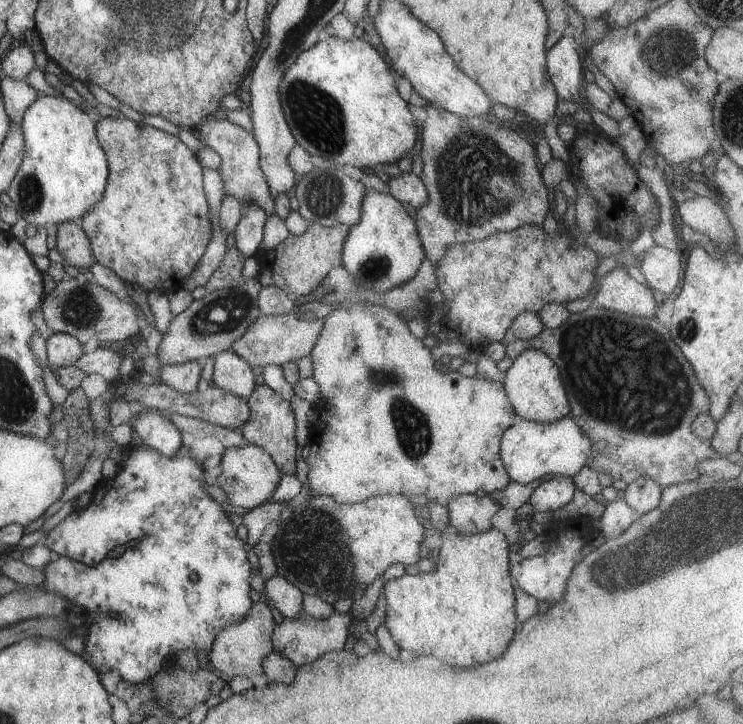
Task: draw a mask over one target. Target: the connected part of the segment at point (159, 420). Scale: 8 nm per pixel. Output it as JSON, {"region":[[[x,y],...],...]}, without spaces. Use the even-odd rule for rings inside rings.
{"region":[[[140,410],[134,418],[133,432],[136,432],[144,443],[162,456],[172,458],[182,448],[181,432],[174,426],[174,422],[151,410]]]}

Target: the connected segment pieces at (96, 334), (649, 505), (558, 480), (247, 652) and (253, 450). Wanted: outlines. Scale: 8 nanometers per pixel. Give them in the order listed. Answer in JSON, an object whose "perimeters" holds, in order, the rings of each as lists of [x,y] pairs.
{"perimeters":[[[[65,277],[58,282],[50,294],[42,302],[44,320],[53,332],[70,334],[87,344],[89,341],[121,342],[140,332],[138,319],[142,312],[135,304],[122,300],[108,288],[99,286],[96,280],[88,280],[79,284],[77,277]]],[[[640,476],[628,483],[628,488],[624,492],[624,500],[636,510],[637,517],[640,517],[658,506],[663,490],[664,487],[656,480],[648,476]]],[[[556,475],[535,488],[529,502],[538,512],[556,511],[572,500],[576,489],[572,477]]],[[[253,602],[248,614],[238,624],[226,624],[216,634],[208,655],[211,669],[227,680],[231,680],[237,675],[248,677],[250,674],[264,673],[264,658],[273,650],[271,635],[274,626],[274,614],[272,614],[270,606],[267,603]]],[[[246,444],[245,446],[228,446],[222,454],[222,473],[217,482],[227,495],[227,500],[233,507],[252,509],[267,502],[280,483],[281,472],[277,468],[272,456],[262,450],[260,446]]]]}

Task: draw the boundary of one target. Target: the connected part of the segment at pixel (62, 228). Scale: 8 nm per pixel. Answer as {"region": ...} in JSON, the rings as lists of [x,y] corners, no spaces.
{"region":[[[68,220],[57,226],[57,247],[67,264],[88,272],[97,262],[86,232],[78,221]]]}

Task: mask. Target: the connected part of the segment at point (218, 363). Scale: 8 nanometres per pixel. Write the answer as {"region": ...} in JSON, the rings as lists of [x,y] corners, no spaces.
{"region":[[[230,350],[215,353],[214,356],[216,358],[212,366],[215,386],[240,398],[249,399],[256,386],[253,367]]]}

